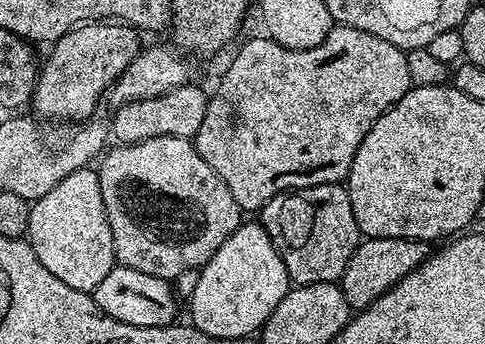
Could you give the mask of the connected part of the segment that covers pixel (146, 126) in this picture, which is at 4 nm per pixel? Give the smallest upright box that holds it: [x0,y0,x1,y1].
[109,82,209,144]

